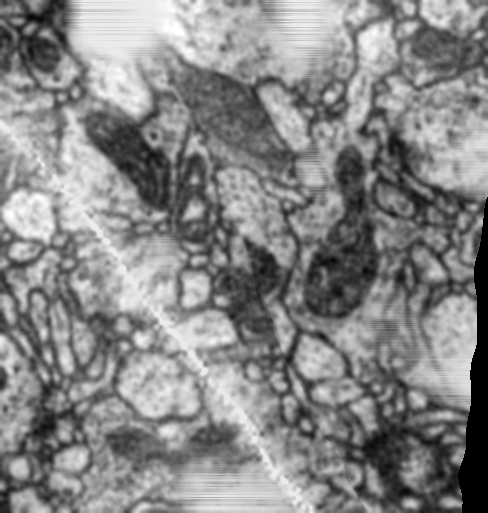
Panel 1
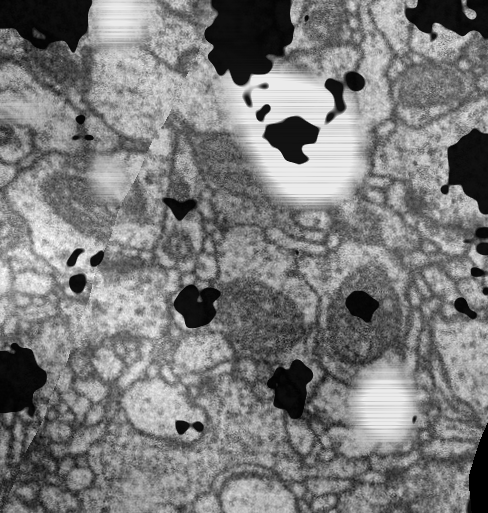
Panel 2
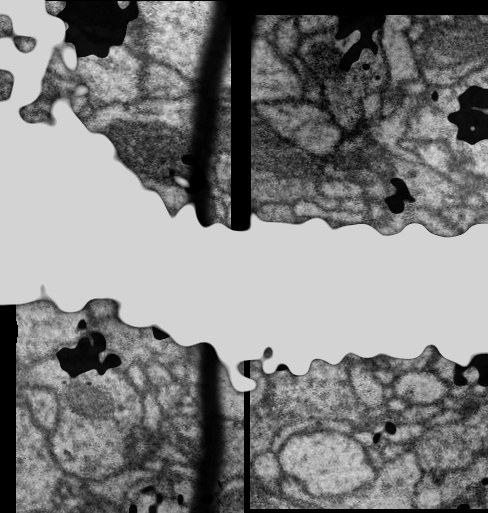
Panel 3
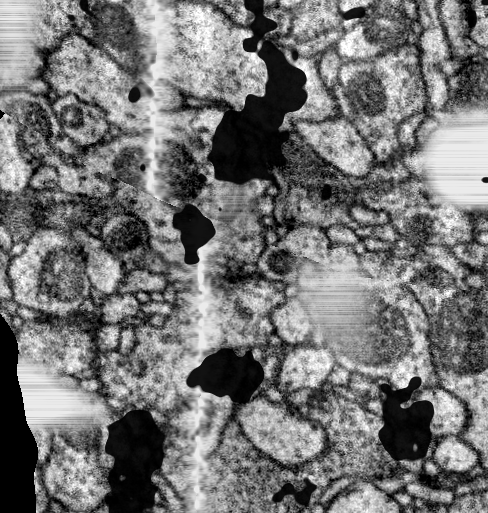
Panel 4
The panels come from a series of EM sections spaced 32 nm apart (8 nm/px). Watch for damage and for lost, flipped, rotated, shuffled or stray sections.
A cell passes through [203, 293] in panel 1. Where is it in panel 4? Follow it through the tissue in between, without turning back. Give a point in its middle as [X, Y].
[292, 324]

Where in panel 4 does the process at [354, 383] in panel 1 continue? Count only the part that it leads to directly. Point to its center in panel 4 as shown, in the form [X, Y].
[451, 455]

